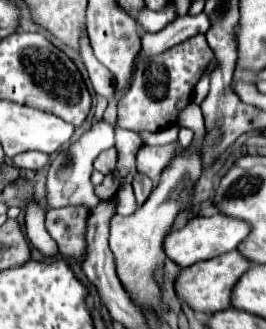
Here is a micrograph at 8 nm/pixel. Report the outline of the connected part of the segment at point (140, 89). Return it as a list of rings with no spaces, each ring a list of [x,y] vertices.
[[[202,33],[186,39],[184,43],[176,45],[174,49],[168,49],[166,53],[158,57],[146,59],[138,65],[134,83],[126,97],[118,101],[118,119],[116,125],[130,131],[162,131],[166,127],[172,127],[178,121],[178,113],[190,103],[192,91],[196,83],[202,79],[206,67],[214,57],[214,53],[206,43],[206,37]]]

